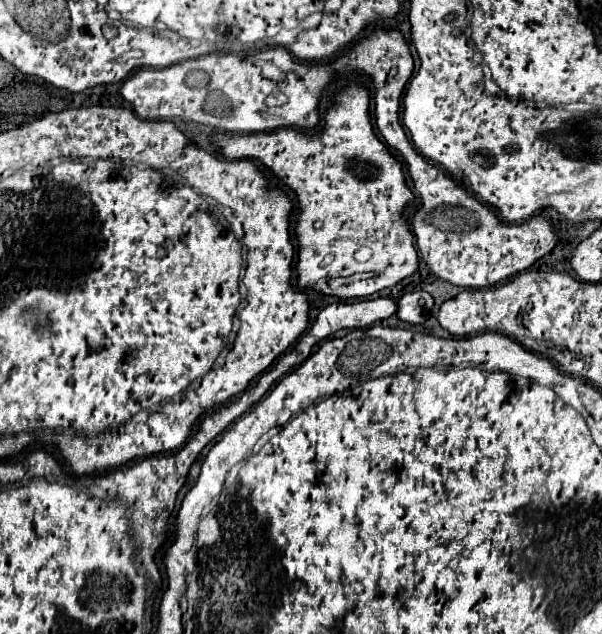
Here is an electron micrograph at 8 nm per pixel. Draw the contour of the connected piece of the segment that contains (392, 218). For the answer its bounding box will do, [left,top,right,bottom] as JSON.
[212,81,418,297]

